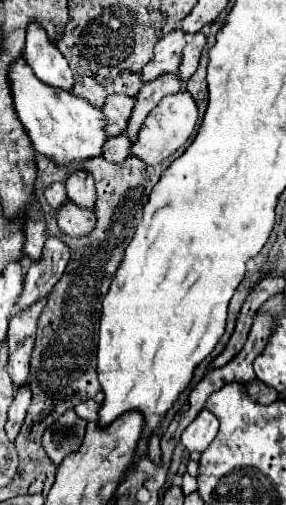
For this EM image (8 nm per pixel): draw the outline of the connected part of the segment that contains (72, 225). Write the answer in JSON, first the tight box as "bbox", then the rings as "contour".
{"bbox":[57,202,95,238],"contour":[[[67,202],[57,210],[57,224],[61,232],[65,232],[71,238],[83,238],[89,236],[89,232],[95,230],[95,214],[91,210],[77,208],[75,204]]]}

